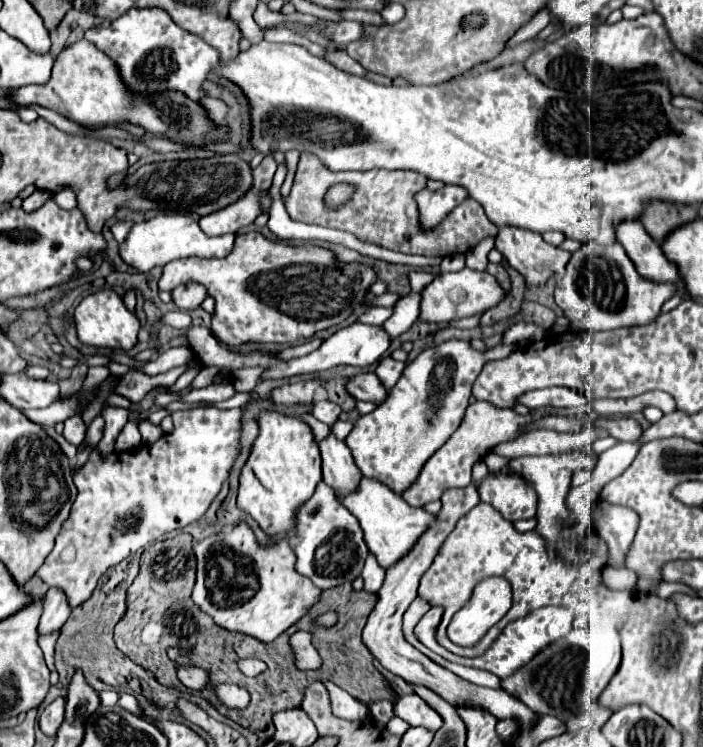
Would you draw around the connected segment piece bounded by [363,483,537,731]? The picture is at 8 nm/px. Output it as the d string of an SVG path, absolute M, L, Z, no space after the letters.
M471 483L464 488L448 489L441 496L441 511L435 515L435 521L433 525L425 531L423 537L419 537L417 545L413 545L413 549L401 557L397 563L393 563L389 569L387 569L387 575L385 575L385 583L383 587L377 591L377 605L375 609L369 613L367 617L367 625L363 629L363 641L365 641L365 647L371 649L373 657L391 673L403 677L405 681L411 681L411 683L419 683L419 685L425 685L429 689L433 689L437 695L441 695L445 701L449 701L453 707L477 707L477 709L485 709L487 713L491 713L493 717L497 719L513 719L517 721L519 725L519 731L529 731L533 721L535 721L535 713L523 705L517 697L505 693L503 689L485 689L485 687L479 687L479 685L473 685L461 677L457 677L455 673L439 667L437 663L433 663L429 657L425 657L419 649L415 649L411 643L407 643L403 631L401 631L401 617L403 613L407 611L409 603L417 597L417 585L419 585L419 579L421 575L429 569L431 561L435 559L441 543L447 539L447 535L455 529L457 521L469 513L469 509L473 509L477 503L479 503L479 497L477 497L477 487Z

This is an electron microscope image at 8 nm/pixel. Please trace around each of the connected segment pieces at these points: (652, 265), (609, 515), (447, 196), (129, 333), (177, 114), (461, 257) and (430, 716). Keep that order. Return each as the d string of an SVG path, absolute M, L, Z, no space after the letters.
M639 221L617 223L615 225L615 237L623 245L629 259L635 263L637 271L643 277L647 277L651 281L671 281L679 287L679 293L661 307L661 313L667 313L667 311L675 309L683 301L681 293L685 291L685 285L681 283L679 271L675 269L675 265L669 263L665 259L665 255L661 253L659 243L653 241L649 237L649 233L645 233L645 229Z
M605 501L595 503L595 511L597 511L597 515L595 515L597 533L609 545L609 555L611 555L613 567L621 567L621 561L637 533L639 515L629 507L611 505Z
M445 185L437 191L421 189L415 193L423 229L433 229L433 225L439 225L465 197L467 193L459 185Z
M101 289L97 293L87 295L77 307L75 307L75 323L77 323L77 333L79 339L87 345L95 347L107 347L107 349L119 349L119 351L129 351L137 343L137 333L139 333L139 319L135 313L131 313L123 299L113 291L113 289Z
M79 39L71 45L67 45L59 57L55 59L53 65L53 75L47 83L43 85L25 85L17 91L13 91L11 99L19 105L35 105L39 103L41 107L47 109L55 109L61 115L73 119L75 123L85 123L85 125L97 125L97 123L131 123L131 125L141 125L145 127L149 133L155 135L163 135L171 141L183 143L183 145L199 145L205 141L221 141L227 135L227 127L211 127L203 107L197 101L189 101L187 97L183 97L183 93L161 93L159 97L153 97L153 101L137 101L137 95L129 93L121 81L121 75L115 69L117 65L113 65L113 61L109 61L109 57L105 57L105 53L101 53L97 47L93 47L87 39Z
M456 254L444 257L440 265L440 272L454 272L463 269L466 265L466 257L464 254Z
M415 693L403 695L393 703L393 713L395 717L403 719L411 727L427 727L431 731L437 731L441 727L441 717Z

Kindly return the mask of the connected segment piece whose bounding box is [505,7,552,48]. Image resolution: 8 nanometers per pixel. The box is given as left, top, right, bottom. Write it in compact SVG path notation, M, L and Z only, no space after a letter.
M547 7L539 11L529 23L525 24L517 33L506 43L506 48L511 48L517 43L522 43L532 39L542 31L551 21L551 14Z

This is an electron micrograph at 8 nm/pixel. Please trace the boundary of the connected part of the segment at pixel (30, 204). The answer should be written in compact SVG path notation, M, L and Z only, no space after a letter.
M36 189L33 194L23 200L22 209L25 212L33 212L40 208L50 196L50 192Z

